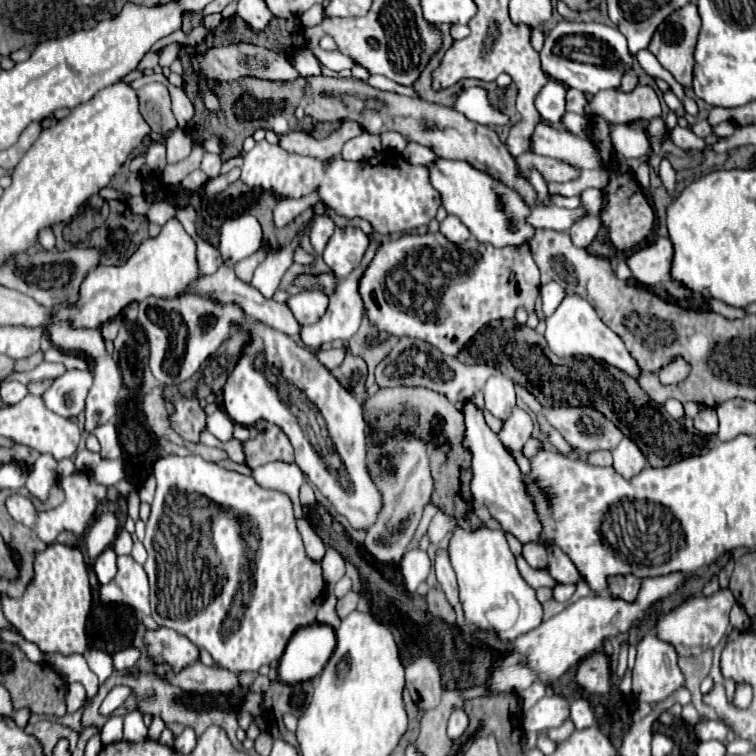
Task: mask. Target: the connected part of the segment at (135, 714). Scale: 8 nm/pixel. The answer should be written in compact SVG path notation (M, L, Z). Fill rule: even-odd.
M131 710L125 714L125 740L145 740L147 726L143 724L143 716L139 710Z

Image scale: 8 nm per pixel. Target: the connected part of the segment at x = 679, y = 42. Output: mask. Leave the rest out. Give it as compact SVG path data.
M685 4L683 8L675 10L671 16L667 16L667 20L663 20L663 24L659 24L659 28L655 30L655 34L649 42L649 50L657 56L657 60L673 74L673 78L683 88L689 88L691 80L693 80L693 64L695 64L693 52L695 52L699 28L701 28L701 18L697 12L697 4Z

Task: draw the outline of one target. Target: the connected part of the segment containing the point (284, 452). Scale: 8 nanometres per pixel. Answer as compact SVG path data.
M273 424L267 426L265 432L259 432L253 438L245 440L245 454L247 454L247 464L251 468L263 466L263 464L275 462L275 460L293 462L291 442Z

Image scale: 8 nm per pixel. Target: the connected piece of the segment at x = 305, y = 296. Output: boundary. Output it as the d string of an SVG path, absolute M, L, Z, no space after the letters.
M299 292L289 296L285 304L293 312L295 320L301 326L305 326L305 324L313 324L315 320L319 320L319 316L323 316L323 312L327 310L329 298L323 296L321 292Z

